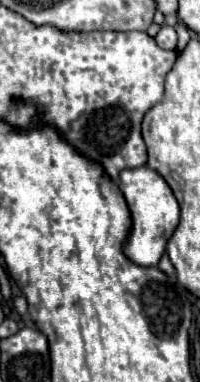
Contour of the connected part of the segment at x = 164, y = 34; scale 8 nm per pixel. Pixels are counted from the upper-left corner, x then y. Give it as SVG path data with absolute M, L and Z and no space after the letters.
M161 26L161 30L155 36L155 40L165 50L175 50L177 48L177 32L175 32L173 26Z

